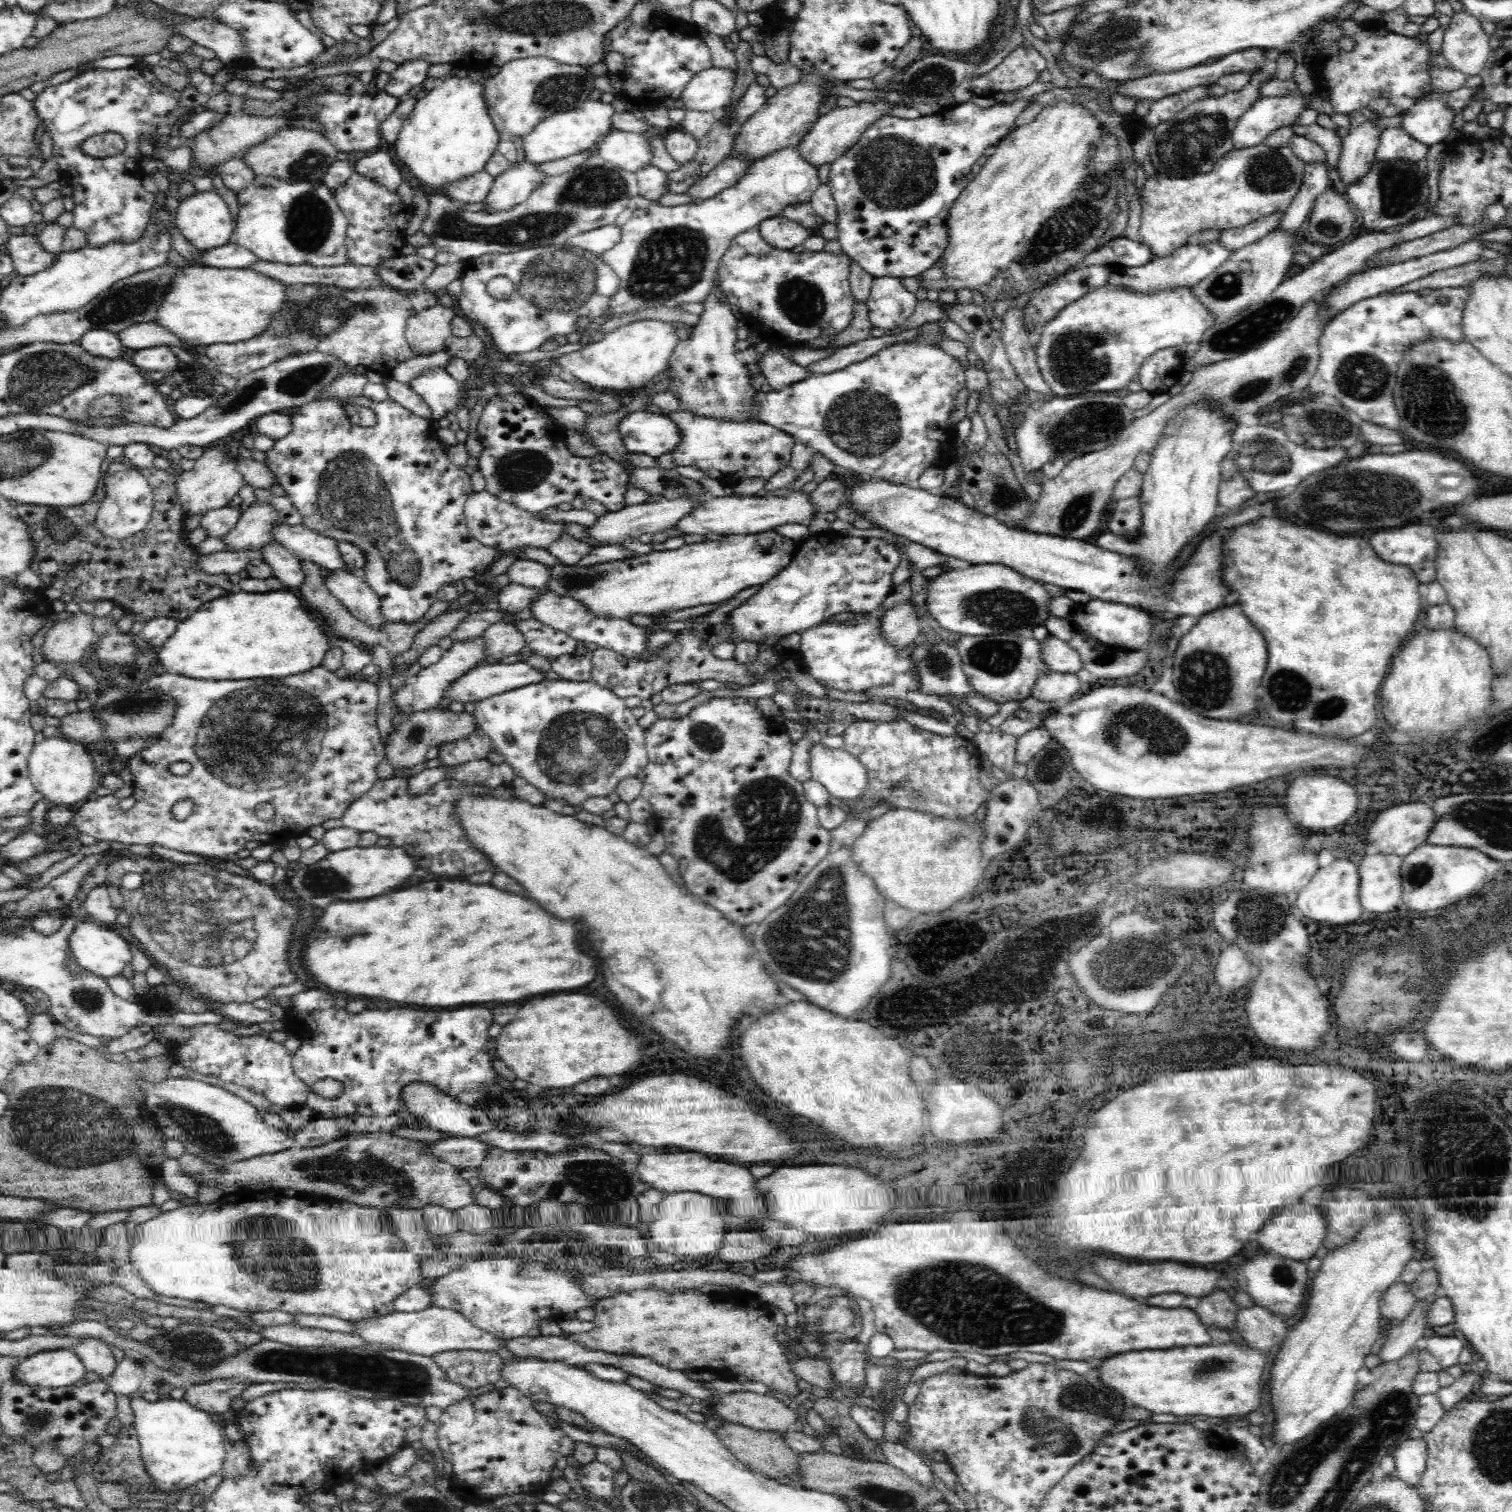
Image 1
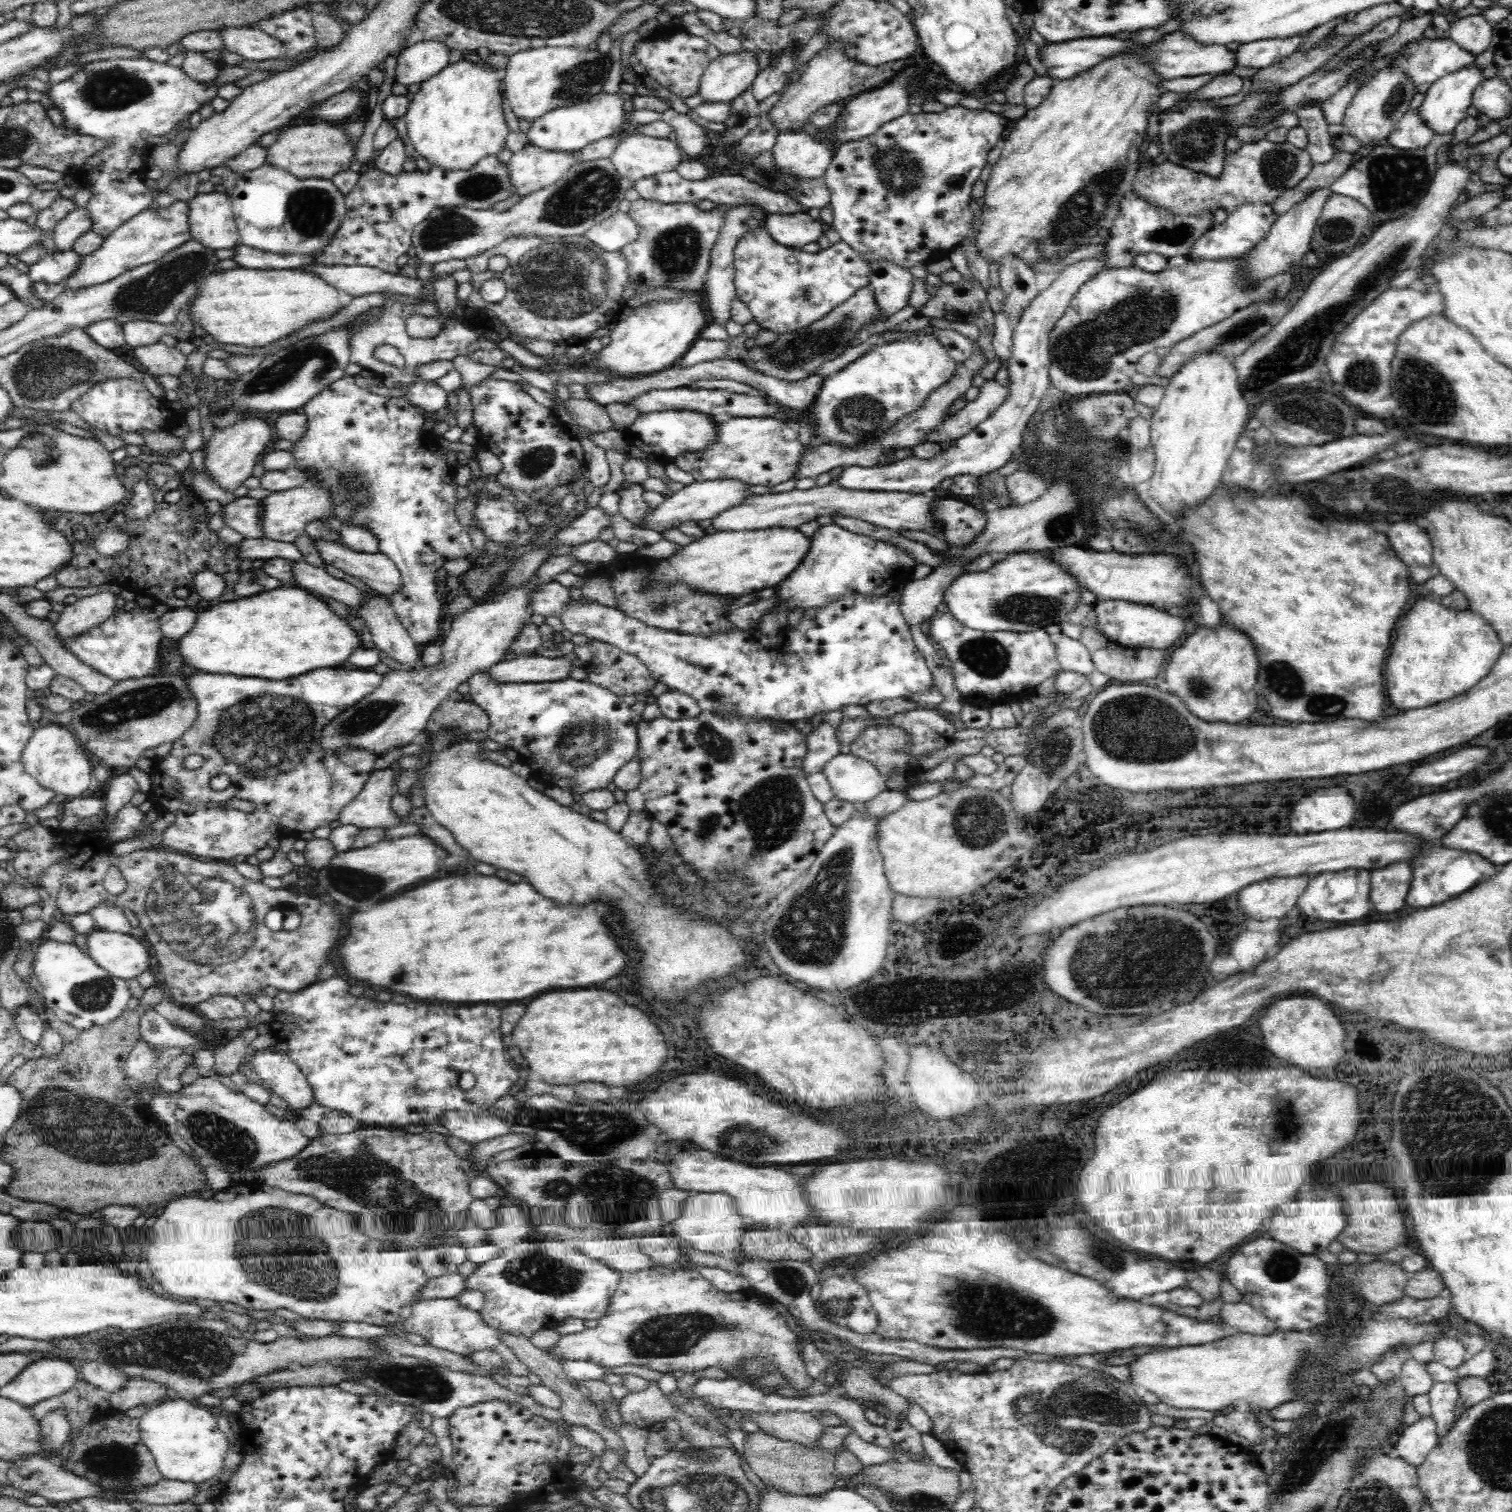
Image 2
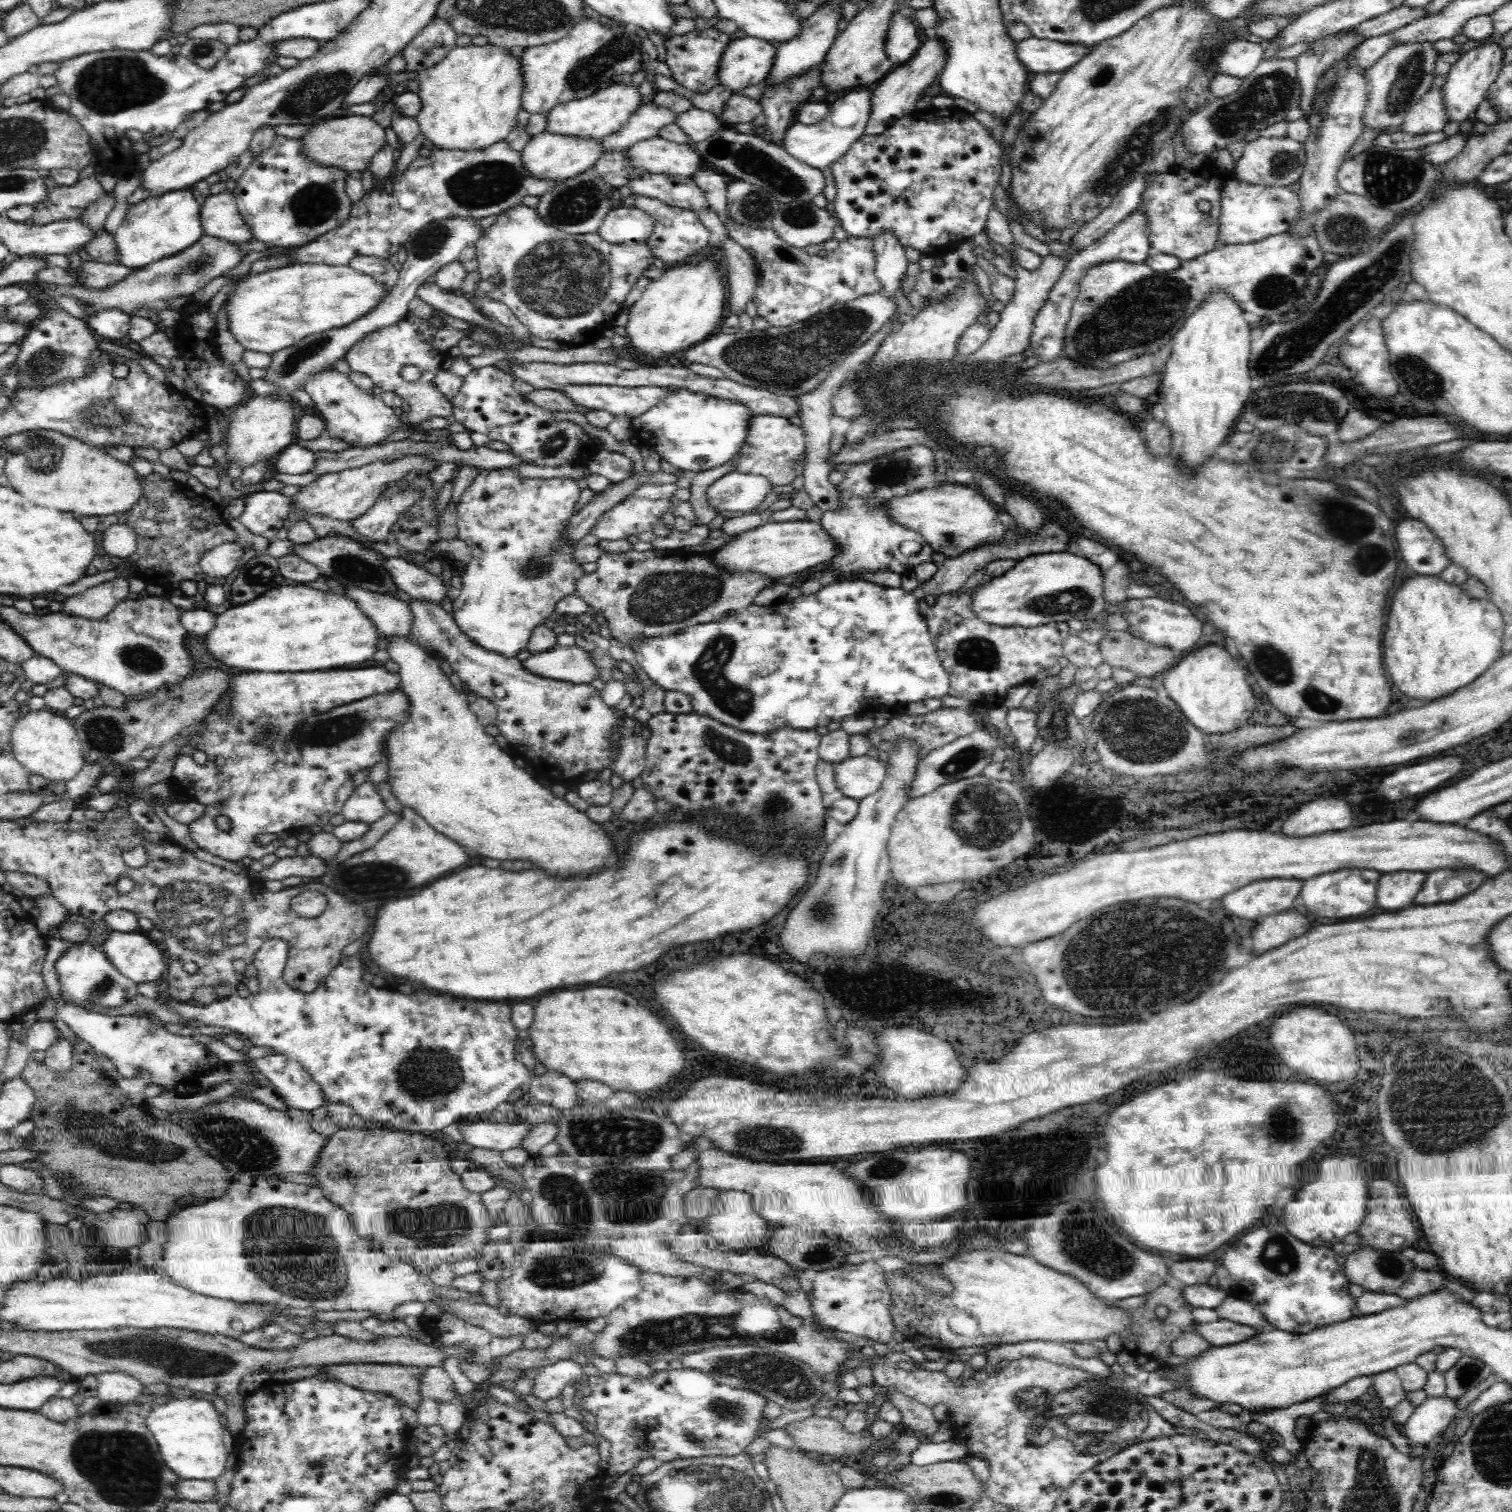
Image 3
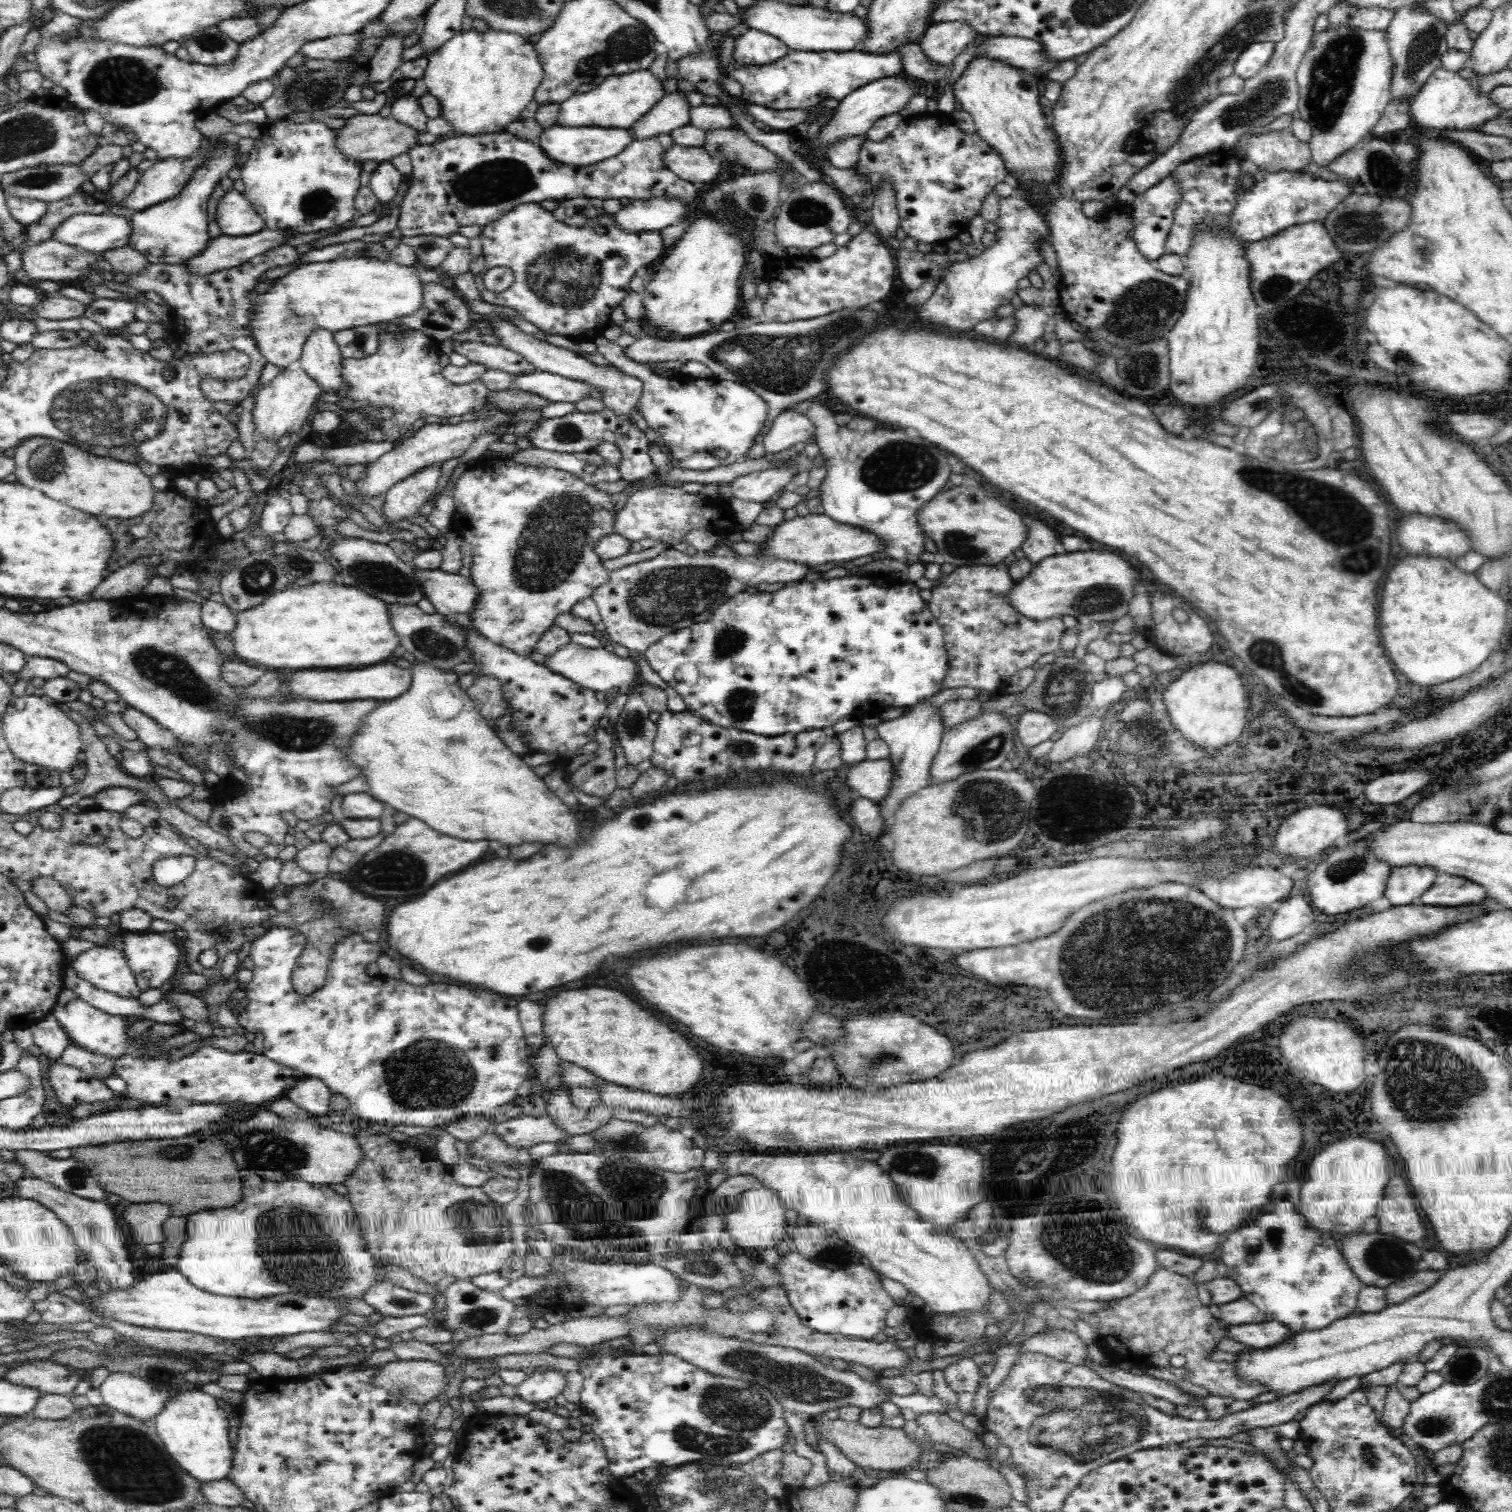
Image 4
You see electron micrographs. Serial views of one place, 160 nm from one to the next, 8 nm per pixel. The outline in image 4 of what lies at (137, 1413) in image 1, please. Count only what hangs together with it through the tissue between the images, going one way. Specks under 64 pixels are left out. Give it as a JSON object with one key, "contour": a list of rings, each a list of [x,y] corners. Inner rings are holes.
{"contour":[[[198,1387],[180,1391],[163,1404],[163,1410],[153,1420],[168,1454],[198,1482],[226,1479],[232,1468],[233,1454],[228,1441],[229,1421],[216,1401]]]}

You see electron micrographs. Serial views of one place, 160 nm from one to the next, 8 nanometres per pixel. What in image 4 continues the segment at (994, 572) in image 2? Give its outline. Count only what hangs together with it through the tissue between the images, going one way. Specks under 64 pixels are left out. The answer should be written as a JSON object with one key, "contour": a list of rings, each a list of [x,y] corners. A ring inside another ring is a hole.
{"contour":[[[1073,551],[1061,555],[1055,553],[1032,564],[1030,572],[1022,580],[1015,580],[1012,589],[1006,590],[1006,594],[1004,594],[1004,602],[1012,606],[1012,609],[1016,609],[1020,615],[1036,619],[1036,621],[1065,616],[1078,618],[1082,614],[1094,622],[1112,621],[1128,612],[1128,604],[1132,600],[1132,580],[1136,580],[1136,578],[1138,578],[1136,570],[1128,562],[1124,562],[1120,556],[1110,554],[1110,552]]]}

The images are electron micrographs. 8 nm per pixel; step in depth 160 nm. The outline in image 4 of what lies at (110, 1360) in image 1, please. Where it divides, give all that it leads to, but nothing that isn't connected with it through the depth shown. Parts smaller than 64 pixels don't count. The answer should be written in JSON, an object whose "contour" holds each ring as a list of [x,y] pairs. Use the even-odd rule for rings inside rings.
{"contour":[[[109,1372],[98,1389],[104,1406],[124,1413],[128,1417],[133,1417],[136,1421],[154,1420],[163,1410],[163,1404],[169,1400],[168,1393],[164,1393],[145,1380],[125,1372]]]}

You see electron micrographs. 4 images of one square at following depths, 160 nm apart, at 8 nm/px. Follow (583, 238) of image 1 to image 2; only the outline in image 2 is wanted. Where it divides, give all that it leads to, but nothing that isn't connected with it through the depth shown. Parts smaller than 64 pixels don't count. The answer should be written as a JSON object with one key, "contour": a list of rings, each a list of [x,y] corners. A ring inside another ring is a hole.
{"contour":[[[616,212],[610,218],[588,230],[583,236],[595,246],[608,253],[614,253],[639,238],[640,227],[624,212]]]}

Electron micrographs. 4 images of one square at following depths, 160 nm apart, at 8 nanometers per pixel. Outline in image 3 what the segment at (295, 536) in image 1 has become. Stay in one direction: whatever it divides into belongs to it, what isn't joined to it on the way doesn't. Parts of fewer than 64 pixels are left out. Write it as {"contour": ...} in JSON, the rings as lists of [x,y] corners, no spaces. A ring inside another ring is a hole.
{"contour":[[[382,556],[382,569],[388,571],[397,590],[406,592],[410,598],[438,602],[446,598],[446,590],[439,576],[426,571],[421,565],[402,557]]]}

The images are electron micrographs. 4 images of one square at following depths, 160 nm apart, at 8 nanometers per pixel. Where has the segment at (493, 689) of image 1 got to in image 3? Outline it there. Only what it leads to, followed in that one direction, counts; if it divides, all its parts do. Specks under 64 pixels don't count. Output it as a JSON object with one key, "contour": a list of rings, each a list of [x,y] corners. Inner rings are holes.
{"contour":[[[581,642],[574,647],[554,646],[550,651],[530,655],[521,665],[531,674],[540,675],[541,678],[573,684],[598,683],[599,670]]]}

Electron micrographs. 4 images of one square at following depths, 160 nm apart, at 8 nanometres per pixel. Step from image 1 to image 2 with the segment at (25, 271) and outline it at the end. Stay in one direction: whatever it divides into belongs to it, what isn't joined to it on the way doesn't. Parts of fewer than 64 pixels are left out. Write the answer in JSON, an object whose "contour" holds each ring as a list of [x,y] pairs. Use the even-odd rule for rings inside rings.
{"contour":[[[71,250],[50,253],[44,251],[34,263],[28,264],[26,275],[32,283],[56,284],[76,270],[80,258]]]}

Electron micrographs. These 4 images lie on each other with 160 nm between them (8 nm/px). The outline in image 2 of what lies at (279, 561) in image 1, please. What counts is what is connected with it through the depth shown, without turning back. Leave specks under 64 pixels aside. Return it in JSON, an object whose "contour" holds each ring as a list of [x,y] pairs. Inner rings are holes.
{"contour":[[[302,560],[290,561],[292,586],[312,591],[314,596],[332,598],[355,608],[360,606],[364,593],[356,586],[332,577],[324,568],[314,567]]]}

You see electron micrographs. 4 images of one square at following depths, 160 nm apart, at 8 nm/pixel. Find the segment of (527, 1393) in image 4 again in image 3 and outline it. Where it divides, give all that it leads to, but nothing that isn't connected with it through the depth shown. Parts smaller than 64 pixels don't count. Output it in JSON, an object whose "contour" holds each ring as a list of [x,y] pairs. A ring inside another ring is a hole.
{"contour":[[[562,1359],[538,1370],[533,1379],[533,1394],[540,1400],[556,1397],[566,1384],[584,1379],[584,1369],[572,1359]]]}

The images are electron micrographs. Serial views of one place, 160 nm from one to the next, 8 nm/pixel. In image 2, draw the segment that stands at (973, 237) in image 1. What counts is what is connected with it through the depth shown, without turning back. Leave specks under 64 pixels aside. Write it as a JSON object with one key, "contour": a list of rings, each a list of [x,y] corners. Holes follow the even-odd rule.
{"contour":[[[1118,53],[1113,57],[1104,58],[1103,61],[1092,66],[1091,69],[1082,71],[1078,76],[1074,75],[1072,80],[1052,79],[1050,96],[1045,98],[1040,103],[1040,106],[1016,119],[1004,135],[1004,146],[1001,150],[1001,155],[992,166],[990,178],[985,182],[984,204],[980,205],[982,210],[982,217],[980,217],[981,226],[978,228],[974,243],[976,249],[978,249],[976,252],[987,262],[988,267],[994,263],[1000,266],[1006,255],[1014,255],[1014,257],[1022,259],[1026,263],[1026,267],[1033,271],[1033,266],[1037,262],[1058,260],[1066,252],[1073,251],[1082,246],[1082,244],[1087,244],[1092,238],[1102,238],[1109,234],[1112,226],[1114,226],[1114,220],[1121,214],[1122,200],[1131,190],[1135,175],[1138,172],[1138,158],[1140,158],[1138,156],[1138,148],[1140,148],[1140,144],[1144,142],[1144,139],[1147,138],[1149,134],[1148,128],[1151,128],[1148,116],[1146,116],[1146,110],[1150,112],[1154,108],[1154,100],[1158,98],[1158,94],[1164,92],[1164,90],[1158,90],[1158,88],[1146,88],[1146,82],[1156,86],[1160,80],[1162,80],[1162,77],[1152,71],[1152,66],[1148,65],[1148,62],[1144,61],[1144,59],[1138,61],[1136,57],[1130,57],[1126,53]]]}

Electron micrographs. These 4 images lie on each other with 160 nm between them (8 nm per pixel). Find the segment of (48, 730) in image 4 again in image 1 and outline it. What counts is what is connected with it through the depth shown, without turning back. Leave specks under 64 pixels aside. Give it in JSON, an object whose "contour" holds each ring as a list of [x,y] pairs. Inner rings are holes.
{"contour":[[[48,738],[33,746],[27,761],[32,785],[49,804],[70,807],[93,797],[95,767],[85,744]]]}

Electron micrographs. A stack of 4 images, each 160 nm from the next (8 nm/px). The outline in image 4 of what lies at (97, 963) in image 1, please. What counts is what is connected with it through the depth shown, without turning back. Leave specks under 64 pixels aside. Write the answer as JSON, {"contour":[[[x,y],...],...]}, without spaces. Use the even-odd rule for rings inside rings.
{"contour":[[[151,931],[122,933],[124,959],[136,979],[140,991],[148,988],[165,988],[172,978],[180,958],[180,950],[168,938]]]}

